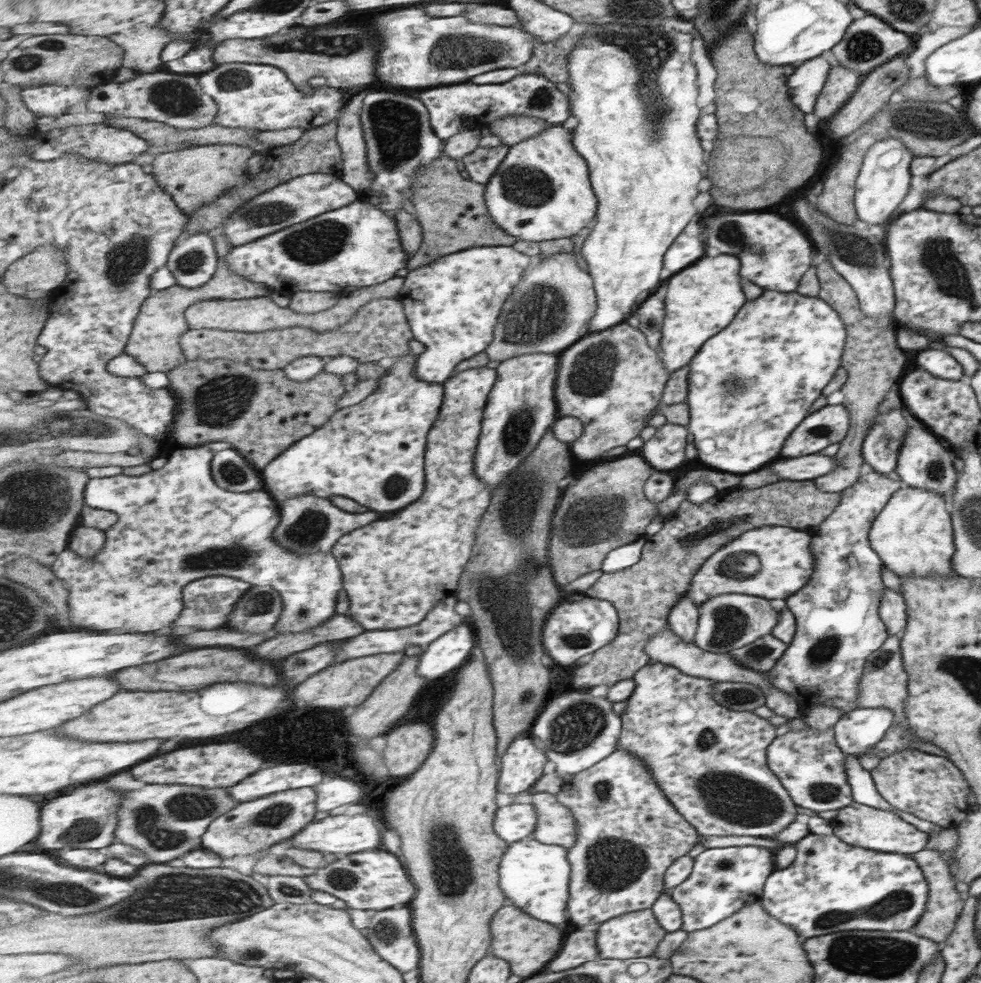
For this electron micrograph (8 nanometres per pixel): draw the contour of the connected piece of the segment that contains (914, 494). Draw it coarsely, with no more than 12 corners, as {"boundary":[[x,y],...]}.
{"boundary":[[902,485],[873,524],[897,577],[951,577],[943,496]]}

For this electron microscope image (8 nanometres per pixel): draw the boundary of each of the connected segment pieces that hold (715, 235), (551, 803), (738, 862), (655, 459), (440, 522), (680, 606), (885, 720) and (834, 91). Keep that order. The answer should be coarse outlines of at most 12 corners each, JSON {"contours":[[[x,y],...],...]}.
{"contours":[[[775,214],[703,220],[707,252],[741,256],[741,276],[793,292],[813,246]],[[535,793],[540,816],[532,838],[573,848],[574,812],[555,793]],[[705,849],[669,892],[686,933],[758,901],[773,851]],[[665,424],[641,447],[655,471],[685,462],[686,426]],[[498,372],[444,382],[426,491],[332,548],[367,633],[457,596]],[[687,593],[669,612],[669,629],[693,644],[698,608]],[[883,708],[850,710],[832,727],[836,745],[859,757],[892,724]],[[831,66],[813,115],[827,121],[856,92],[859,74]]]}

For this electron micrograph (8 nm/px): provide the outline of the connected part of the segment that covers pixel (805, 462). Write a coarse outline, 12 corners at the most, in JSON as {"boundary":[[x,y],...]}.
{"boundary":[[809,454],[777,460],[771,470],[783,480],[805,481],[830,474],[833,457]]}

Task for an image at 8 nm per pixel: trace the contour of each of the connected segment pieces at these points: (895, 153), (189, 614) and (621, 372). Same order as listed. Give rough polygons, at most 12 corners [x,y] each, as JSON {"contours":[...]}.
{"contours":[[[895,137],[865,152],[857,220],[881,226],[909,190],[911,153]],[[211,576],[184,588],[185,612],[177,626],[209,630],[229,612],[251,584]],[[626,322],[561,352],[559,412],[593,465],[641,434],[667,370]]]}

